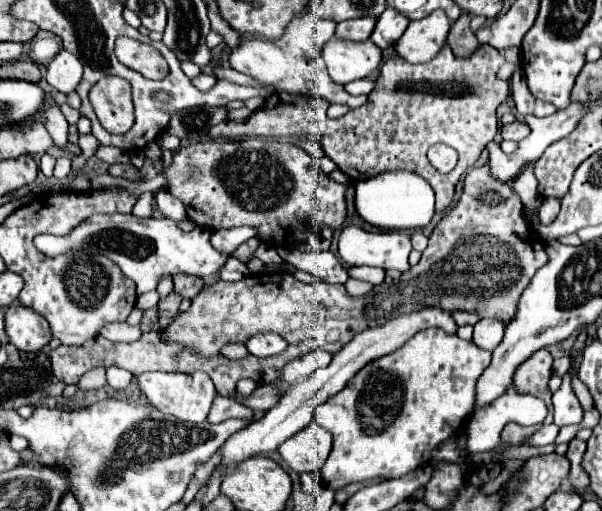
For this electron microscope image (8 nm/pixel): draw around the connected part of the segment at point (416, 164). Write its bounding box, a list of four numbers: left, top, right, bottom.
[209,44,509,212]

